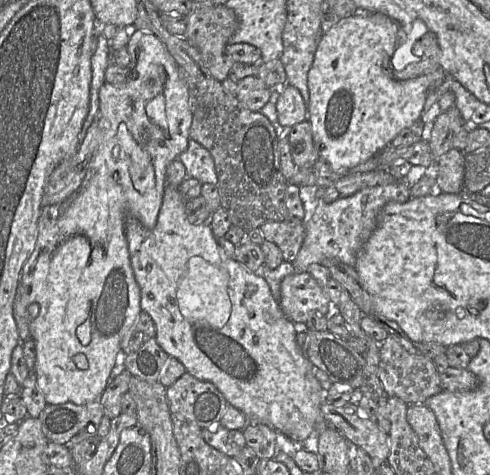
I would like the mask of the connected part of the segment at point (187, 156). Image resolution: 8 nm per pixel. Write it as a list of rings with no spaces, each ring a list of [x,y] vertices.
[[[190,137],[188,147],[179,159],[184,164],[189,177],[198,179],[202,184],[217,185],[218,177],[214,159],[208,149],[199,142]]]

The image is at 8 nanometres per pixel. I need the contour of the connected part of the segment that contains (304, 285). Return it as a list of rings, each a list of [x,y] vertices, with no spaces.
[[[295,272],[281,283],[279,305],[292,322],[306,324],[311,313],[329,312],[330,298],[310,272]]]

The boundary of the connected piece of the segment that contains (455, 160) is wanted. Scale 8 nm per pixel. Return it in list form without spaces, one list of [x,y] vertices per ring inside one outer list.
[[[451,148],[437,163],[436,183],[445,194],[458,194],[464,187],[465,153]]]

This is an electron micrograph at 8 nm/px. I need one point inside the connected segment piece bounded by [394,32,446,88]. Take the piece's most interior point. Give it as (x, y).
(428, 49)

